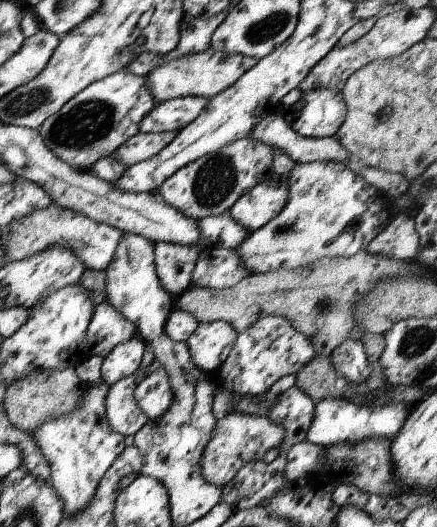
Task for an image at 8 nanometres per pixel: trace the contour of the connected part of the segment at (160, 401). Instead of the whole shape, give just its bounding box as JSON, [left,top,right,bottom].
[134,365,173,419]

